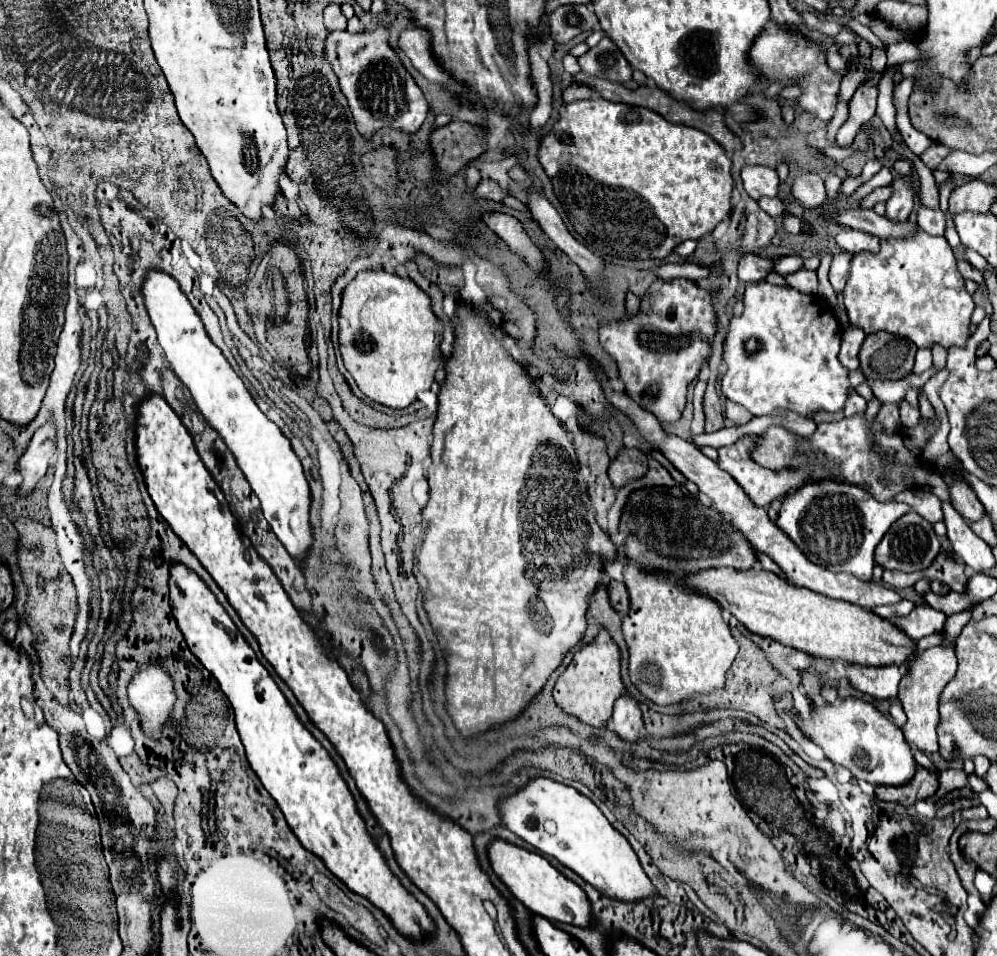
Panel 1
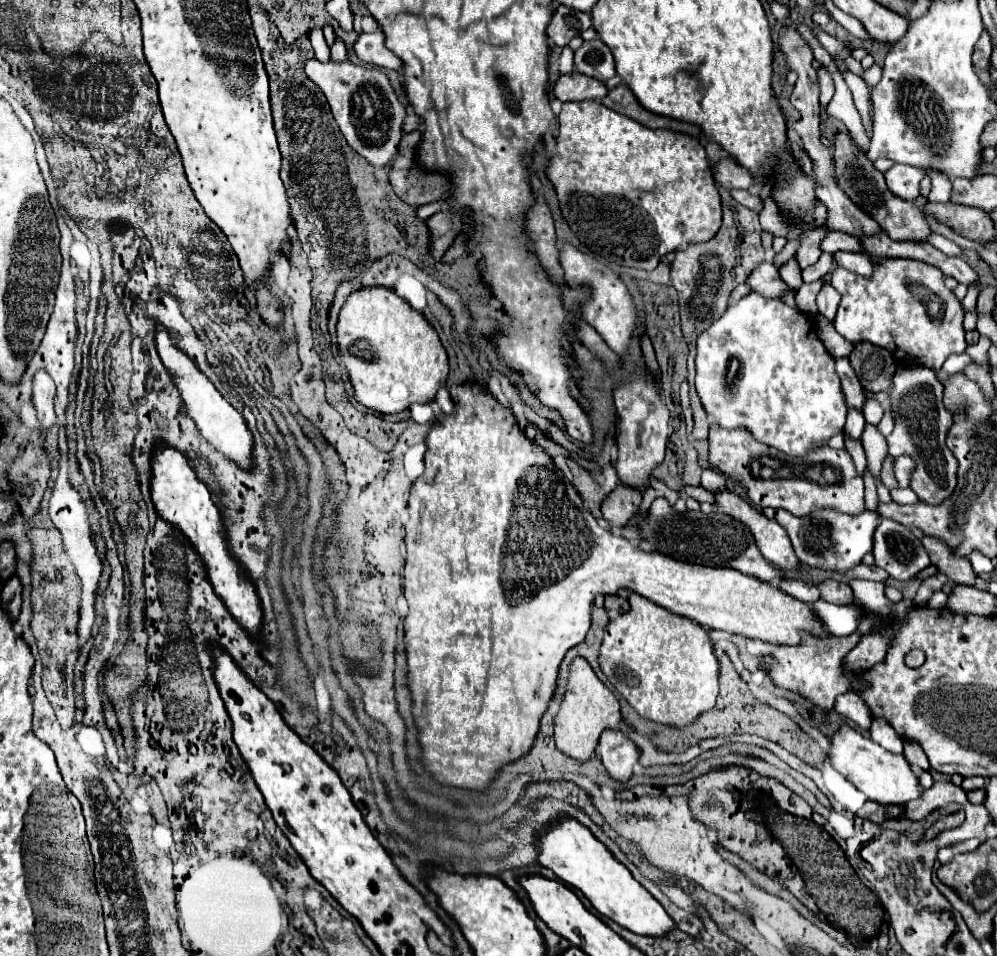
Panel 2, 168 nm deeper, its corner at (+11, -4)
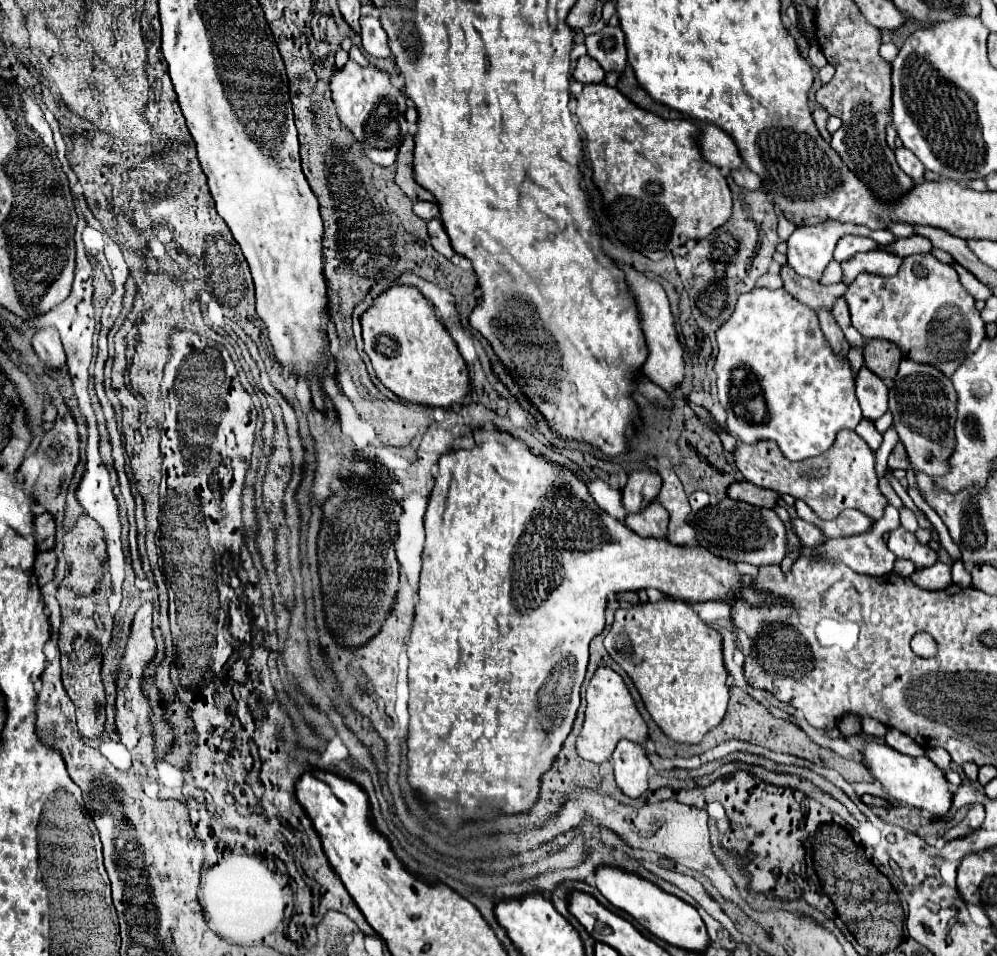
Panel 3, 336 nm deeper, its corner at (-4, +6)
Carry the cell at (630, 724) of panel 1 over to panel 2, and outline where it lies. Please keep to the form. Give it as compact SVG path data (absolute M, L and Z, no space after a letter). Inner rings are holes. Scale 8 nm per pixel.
M604 731L604 735L600 737L600 759L612 779L626 783L632 777L632 767L638 763L638 757L640 755L636 745L628 737L624 737L622 731Z

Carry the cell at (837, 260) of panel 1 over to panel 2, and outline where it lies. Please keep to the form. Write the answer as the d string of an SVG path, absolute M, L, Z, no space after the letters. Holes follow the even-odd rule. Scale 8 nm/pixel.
M826 283L818 293L818 313L832 323L836 317L838 303L840 303L840 293L830 283Z

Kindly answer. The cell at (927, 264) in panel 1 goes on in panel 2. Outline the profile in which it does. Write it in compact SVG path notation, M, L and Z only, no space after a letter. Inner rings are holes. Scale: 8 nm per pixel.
M884 259L884 263L874 265L872 279L862 279L856 273L836 267L830 283L842 295L842 301L834 319L834 327L850 343L868 341L876 347L884 347L892 351L902 361L916 363L934 371L940 371L940 367L952 353L964 353L968 345L962 329L962 319L964 319L962 305L956 299L956 295L950 289L946 289L944 273L936 267L928 267L926 263L912 261L912 259Z

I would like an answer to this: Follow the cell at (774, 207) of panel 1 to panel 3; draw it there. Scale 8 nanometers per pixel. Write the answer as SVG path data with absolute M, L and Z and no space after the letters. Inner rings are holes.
M745 167L743 169L737 169L737 171L731 171L731 175L733 175L733 179L735 179L735 183L739 187L745 187L745 189L751 189L751 191L761 189L759 175L753 173L753 171L749 171L749 169L745 169Z

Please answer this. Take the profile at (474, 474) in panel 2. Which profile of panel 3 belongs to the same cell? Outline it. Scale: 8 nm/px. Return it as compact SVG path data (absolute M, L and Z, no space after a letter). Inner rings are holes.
M475 429L473 431L473 441L475 441L473 449L455 449L455 451L449 451L449 453L441 455L439 463L437 463L439 465L439 475L435 477L435 487L433 487L433 491L429 495L429 507L427 507L427 513L425 513L425 533L427 533L427 539L425 539L425 549L423 549L423 571L421 571L421 581L419 581L419 601L415 605L415 623L413 623L413 631L411 631L411 639L409 639L409 647L407 647L407 657L409 657L409 691L411 691L411 697L409 697L409 715L411 715L411 719L409 719L409 737L407 737L407 745L409 745L409 755L407 755L407 759L409 759L409 783L413 785L418 798L426 801L430 815L436 819L441 819L451 829L457 829L457 823L467 821L467 819L491 819L491 817L477 817L479 813L521 813L521 811L529 811L531 809L531 805L535 803L537 793L539 793L539 779L541 779L541 775L551 767L551 763L555 761L563 741L571 733L571 727L573 727L573 721L575 721L575 713L579 709L579 689L581 689L581 683L583 683L583 677L585 677L587 661L589 661L589 643L605 627L605 621L603 621L603 603L607 603L607 595L609 593L641 591L641 589L655 587L655 589L659 589L661 593L665 593L671 599L681 599L681 601L691 601L691 603L705 603L705 601L725 601L725 603L731 603L735 597L741 597L741 599L745 599L745 601L749 601L753 605L761 603L761 601L765 601L769 597L767 593L759 591L755 587L755 583L747 575L741 575L735 569L735 563L731 563L727 559L721 559L721 557L715 557L713 553L709 553L703 547L681 547L681 545L669 543L667 539L655 539L655 537L651 539L651 537L635 535L631 529L627 529L625 523L617 521L615 517L611 517L603 509L599 509L599 505L593 501L593 497L587 491L587 485L581 481L579 475L569 475L567 467L561 467L559 463L553 463L553 461L545 459L543 455L533 453L523 441L515 439L507 431L499 431L497 429L497 433L489 433L485 429Z

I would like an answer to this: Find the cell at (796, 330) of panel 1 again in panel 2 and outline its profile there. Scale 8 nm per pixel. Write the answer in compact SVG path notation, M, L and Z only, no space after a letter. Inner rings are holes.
M758 293L730 305L724 315L698 337L696 391L704 411L714 419L712 423L724 429L746 429L756 441L788 457L804 457L808 451L822 449L828 439L842 433L848 413L848 409L844 409L844 395L840 395L834 357L818 339L812 323L808 323L808 315L788 307L780 299L764 299ZM732 359L738 361L736 371L730 371Z

